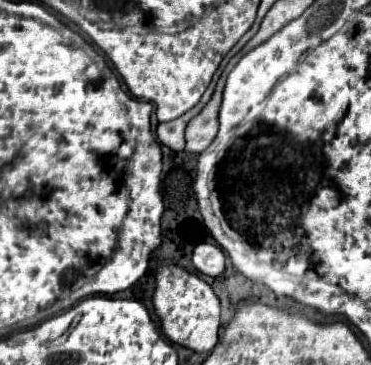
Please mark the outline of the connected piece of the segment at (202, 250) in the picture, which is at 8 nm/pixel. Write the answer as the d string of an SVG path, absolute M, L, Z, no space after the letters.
M199 242L193 250L193 266L207 276L219 276L225 268L225 254L215 244Z

